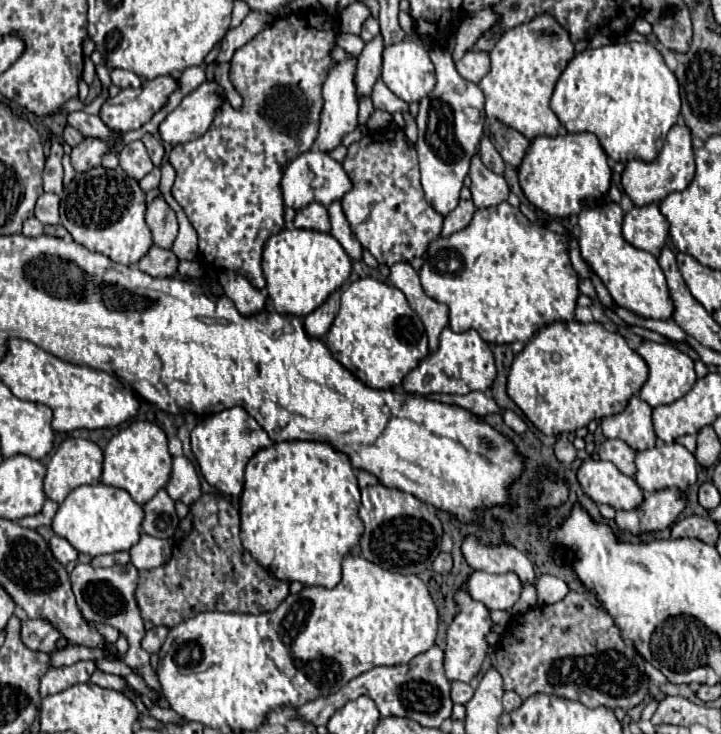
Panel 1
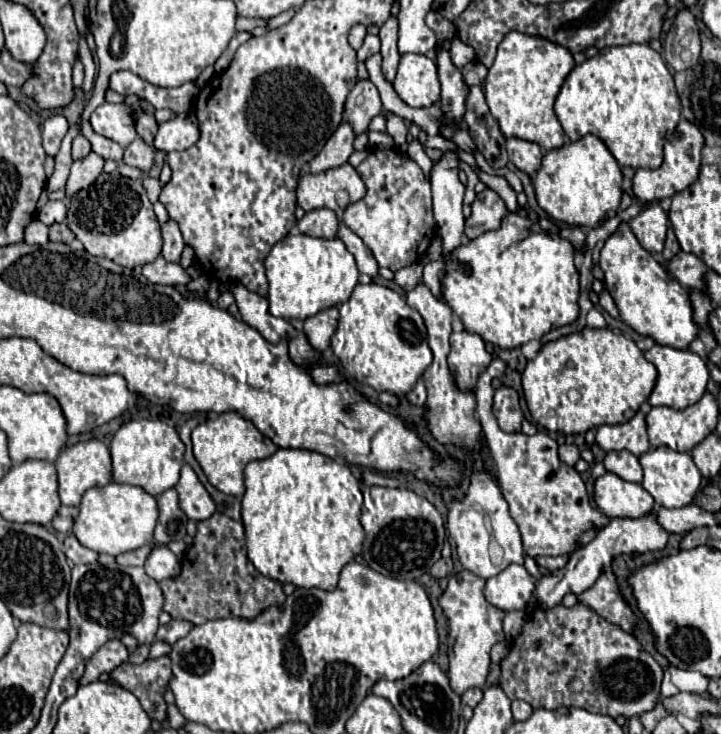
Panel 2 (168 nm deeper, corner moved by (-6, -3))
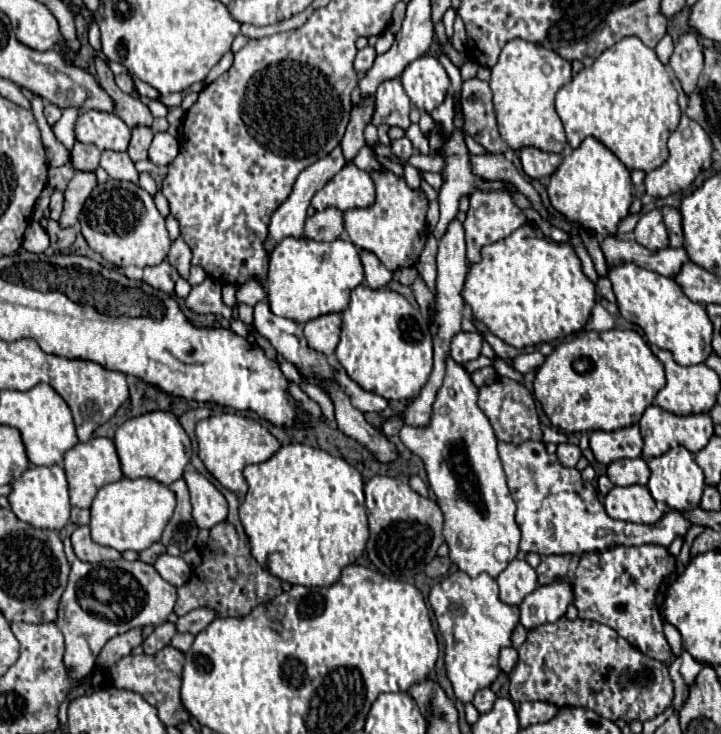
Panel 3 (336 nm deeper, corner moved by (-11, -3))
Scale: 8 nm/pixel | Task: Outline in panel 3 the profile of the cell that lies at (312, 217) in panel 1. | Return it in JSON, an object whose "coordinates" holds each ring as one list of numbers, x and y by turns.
{"coordinates":[[328,207,320,213,314,213,306,219,304,237,314,241,334,241,344,233,342,211,336,207]]}

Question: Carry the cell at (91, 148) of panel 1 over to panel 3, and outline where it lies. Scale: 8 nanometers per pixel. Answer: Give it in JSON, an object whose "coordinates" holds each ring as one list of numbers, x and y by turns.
{"coordinates":[[74,171,74,177,70,179,66,187,66,201,64,211,60,217,62,227,72,227,78,221,78,215,84,207,84,201,88,199,90,191,96,187,96,173,94,171]]}

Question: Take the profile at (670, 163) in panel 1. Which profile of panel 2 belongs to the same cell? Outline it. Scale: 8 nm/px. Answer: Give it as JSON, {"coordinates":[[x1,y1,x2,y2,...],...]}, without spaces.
{"coordinates":[[681,119,671,139,665,141,665,159,659,169,637,169,633,177,633,193,641,203,659,201,665,197,673,197,675,193,687,189,699,175,701,167,701,149,703,149,703,135,701,131,689,123,687,119]]}

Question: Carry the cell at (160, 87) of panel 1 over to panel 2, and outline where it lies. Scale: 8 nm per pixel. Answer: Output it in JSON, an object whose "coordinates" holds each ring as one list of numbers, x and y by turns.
{"coordinates":[[103,103,99,105,91,119,89,119,93,131,97,135,103,135,115,143,119,143,121,147,127,147,135,137,137,137,137,131,135,131,135,111,133,107,121,103,121,105,115,105,115,103]]}

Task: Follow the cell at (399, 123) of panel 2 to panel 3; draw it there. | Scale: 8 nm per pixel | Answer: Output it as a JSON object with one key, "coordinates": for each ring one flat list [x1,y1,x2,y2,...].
{"coordinates":[[398,77,386,79,376,89,376,111,372,123,378,127,382,123,408,129,410,127,410,99,406,91,402,89,402,83]]}

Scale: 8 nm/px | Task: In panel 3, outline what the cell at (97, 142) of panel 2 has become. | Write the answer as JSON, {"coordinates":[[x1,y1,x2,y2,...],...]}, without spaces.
{"coordinates":[[106,149,106,151,102,151,100,167,104,167,112,179,132,181,132,183,138,181,138,171,136,171,132,159,128,159,128,153]]}

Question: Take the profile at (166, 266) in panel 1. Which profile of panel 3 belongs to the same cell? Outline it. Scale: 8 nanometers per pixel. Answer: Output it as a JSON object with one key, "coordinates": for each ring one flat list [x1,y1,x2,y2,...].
{"coordinates":[[162,261,160,265,144,269,144,281,156,289,162,289,168,293,174,293,174,283,178,279,180,279,180,275,178,275,176,267,172,267,168,261]]}

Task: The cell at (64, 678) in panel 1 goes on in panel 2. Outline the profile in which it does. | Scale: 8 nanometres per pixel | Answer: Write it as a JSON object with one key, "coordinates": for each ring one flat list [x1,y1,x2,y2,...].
{"coordinates":[[111,639,107,641,87,663,87,669,81,677,81,685,93,683,99,679,101,673,111,673,115,667,119,667,119,663,127,661,129,653,125,649,125,645,119,639]]}

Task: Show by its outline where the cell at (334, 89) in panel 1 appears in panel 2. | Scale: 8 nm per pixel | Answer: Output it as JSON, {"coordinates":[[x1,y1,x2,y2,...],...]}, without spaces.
{"coordinates":[[343,121,335,135,319,151,319,155,309,163,309,173,323,173,327,169,345,165,353,153,353,139,355,139,353,129,349,127,347,121]]}

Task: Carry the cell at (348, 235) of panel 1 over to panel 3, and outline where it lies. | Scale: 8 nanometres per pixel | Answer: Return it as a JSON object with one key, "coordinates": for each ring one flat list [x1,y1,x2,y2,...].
{"coordinates":[[360,251,360,259,362,259,362,265,364,265,364,275,366,275,368,287,380,289,392,279,392,273,380,263,380,259,374,253]]}

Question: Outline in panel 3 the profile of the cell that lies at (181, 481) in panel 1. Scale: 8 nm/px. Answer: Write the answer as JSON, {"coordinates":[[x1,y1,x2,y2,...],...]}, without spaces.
{"coordinates":[[198,471,184,473,184,481,190,489,192,517,200,529,212,529,228,515,228,503,224,495]]}

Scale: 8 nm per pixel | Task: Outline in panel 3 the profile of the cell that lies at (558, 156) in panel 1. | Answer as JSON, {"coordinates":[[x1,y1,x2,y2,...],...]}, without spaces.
{"coordinates":[[586,137,578,149,566,155,548,183,552,207,568,221,580,223,584,229,602,237,614,235,620,219,628,215,632,203,632,181,626,165,598,139]]}

